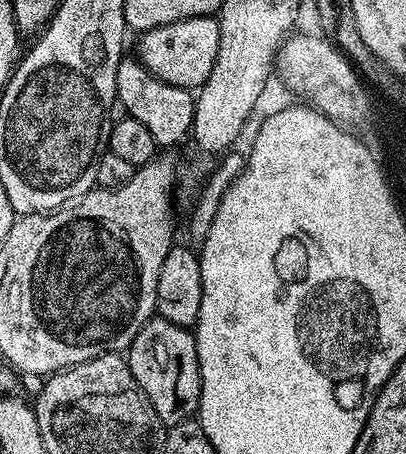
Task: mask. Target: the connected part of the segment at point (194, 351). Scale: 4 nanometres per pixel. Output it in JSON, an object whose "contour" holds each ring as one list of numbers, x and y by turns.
{"contour":[[155,315,144,323,130,345,128,360,136,383,140,383,144,395,148,395,163,426,179,425,197,414,202,376,198,366,198,348,190,329,176,327,176,323,168,323,168,319]]}

